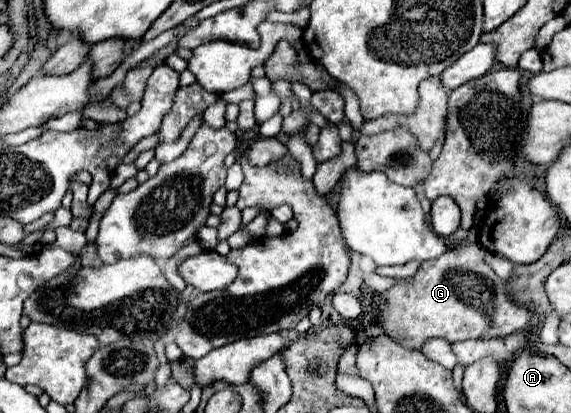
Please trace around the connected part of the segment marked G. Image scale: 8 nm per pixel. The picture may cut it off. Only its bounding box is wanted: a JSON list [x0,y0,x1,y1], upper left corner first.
[377,243,531,350]

